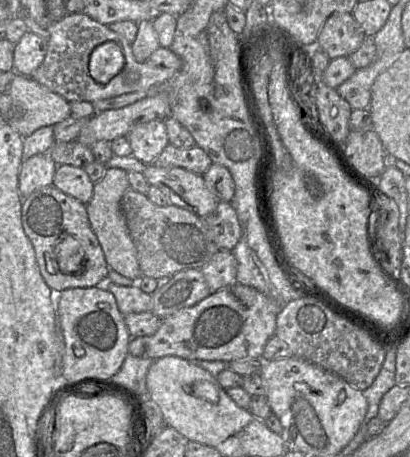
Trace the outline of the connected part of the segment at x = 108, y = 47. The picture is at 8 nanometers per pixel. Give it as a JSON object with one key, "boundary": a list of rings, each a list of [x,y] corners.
{"boundary":[[[107,41],[96,46],[89,56],[90,76],[100,84],[107,84],[121,72],[125,58],[114,41]]]}

